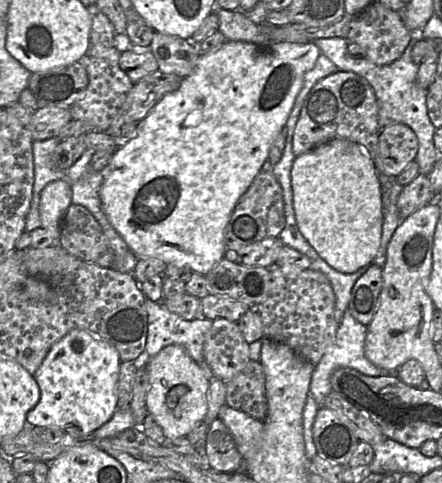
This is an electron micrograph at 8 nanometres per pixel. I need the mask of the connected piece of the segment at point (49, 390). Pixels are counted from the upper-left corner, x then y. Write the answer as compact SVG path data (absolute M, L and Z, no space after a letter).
M76 329L56 342L33 374L40 390L39 402L27 413L26 422L33 426L57 427L73 436L93 436L93 431L114 415L117 406L117 382L120 357L116 348L94 333Z

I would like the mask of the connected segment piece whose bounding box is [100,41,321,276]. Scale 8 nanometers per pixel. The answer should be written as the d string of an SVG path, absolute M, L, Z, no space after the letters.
M226 41L217 50L200 54L195 69L183 78L180 87L164 95L147 116L138 122L133 137L122 142L101 171L103 183L100 190L103 210L108 221L137 259L158 258L167 265L188 267L192 272L205 276L224 257L226 251L224 233L231 213L268 159L270 146L276 135L285 127L296 96L303 85L304 76L314 67L320 53L314 42L276 42L267 47L259 47L248 42Z

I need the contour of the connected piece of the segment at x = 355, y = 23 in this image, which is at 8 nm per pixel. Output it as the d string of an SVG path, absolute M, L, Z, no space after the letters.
M375 1L352 19L346 40L360 45L365 51L365 59L378 66L385 66L399 59L411 40L411 32L405 27L398 12Z

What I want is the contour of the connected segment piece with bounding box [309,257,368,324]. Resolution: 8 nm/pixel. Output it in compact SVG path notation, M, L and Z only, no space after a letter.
M318 257L312 261L309 268L322 272L329 279L336 299L334 316L340 324L344 312L348 309L352 288L360 276L368 269L368 266L359 269L355 273L345 274L336 271L323 259Z

